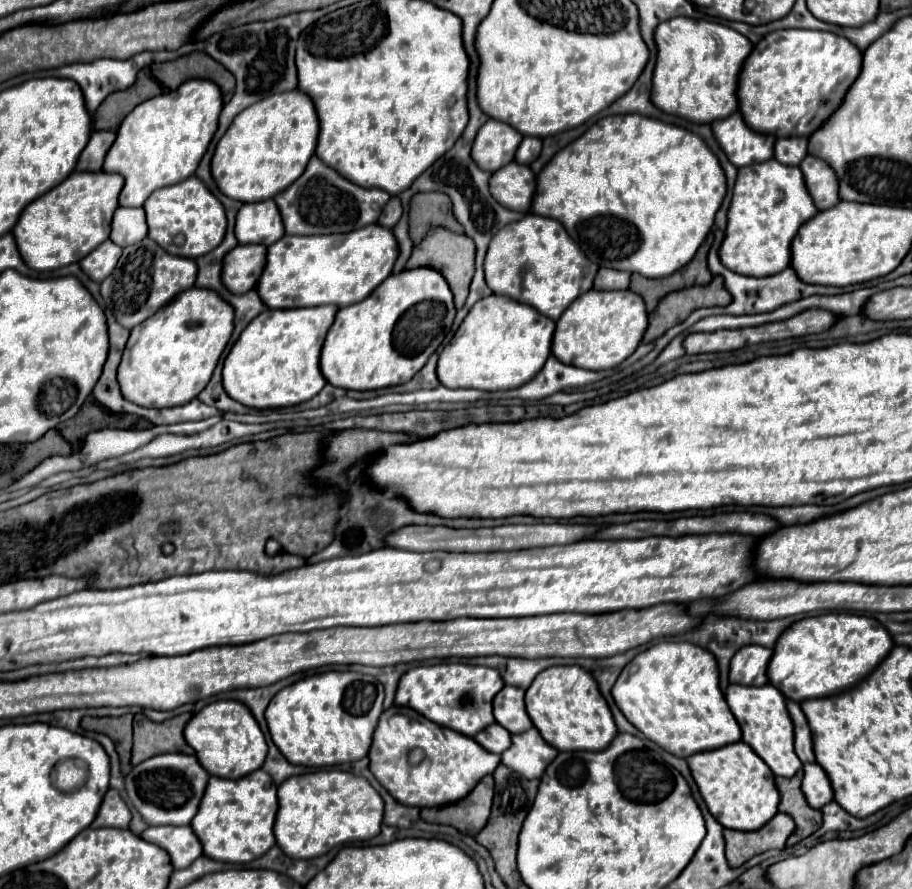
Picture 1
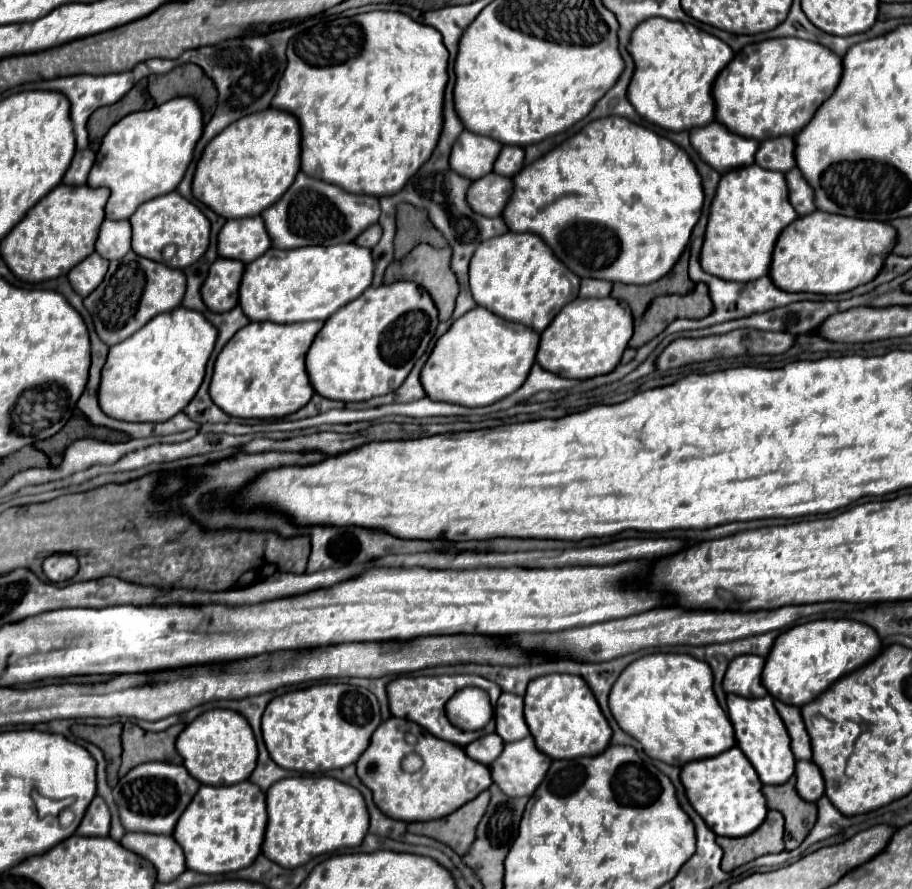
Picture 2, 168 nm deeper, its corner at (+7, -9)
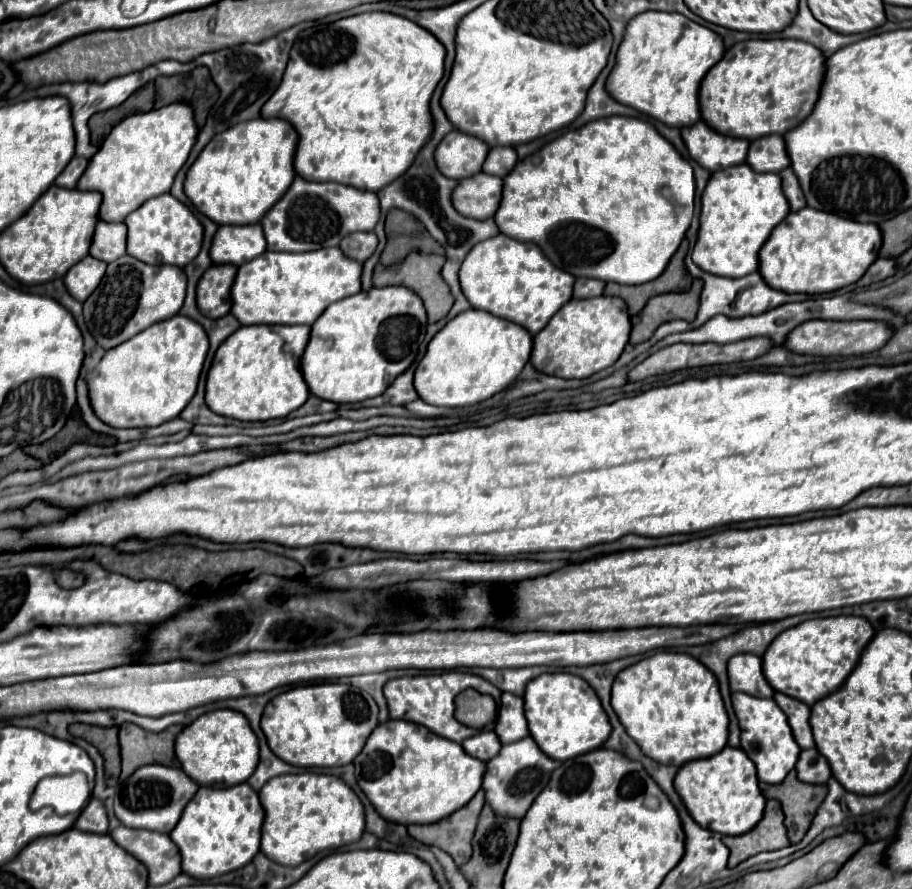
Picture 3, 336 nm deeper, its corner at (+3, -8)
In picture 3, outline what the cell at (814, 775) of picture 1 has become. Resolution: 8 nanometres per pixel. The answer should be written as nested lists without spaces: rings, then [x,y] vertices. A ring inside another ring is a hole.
[[[816,748],[800,752],[796,772],[798,772],[798,778],[808,784],[826,784],[828,778],[832,776],[832,770],[826,758],[822,758],[822,754],[818,754]]]

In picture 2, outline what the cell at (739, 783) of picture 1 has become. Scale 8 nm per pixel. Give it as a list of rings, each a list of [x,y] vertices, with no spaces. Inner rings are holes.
[[[732,747],[716,757],[690,761],[682,767],[680,773],[682,785],[686,787],[686,795],[698,815],[706,821],[706,825],[722,837],[742,837],[750,835],[762,819],[766,819],[768,807],[762,795],[762,783],[750,767],[750,761],[742,755],[738,747]]]

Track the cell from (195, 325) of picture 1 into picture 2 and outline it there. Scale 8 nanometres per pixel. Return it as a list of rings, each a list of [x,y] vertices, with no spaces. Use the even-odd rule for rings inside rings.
[[[180,305],[174,311],[156,315],[140,331],[130,335],[130,339],[110,347],[108,361],[102,369],[102,381],[98,391],[102,411],[114,419],[146,421],[146,423],[160,423],[184,411],[186,405],[196,395],[198,387],[202,385],[206,363],[214,351],[216,339],[218,339],[218,329],[200,311],[186,309]]]

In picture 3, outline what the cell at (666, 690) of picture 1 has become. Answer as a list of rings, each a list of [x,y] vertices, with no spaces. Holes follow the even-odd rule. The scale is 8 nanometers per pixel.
[[[656,652],[654,656],[618,672],[612,684],[612,708],[642,752],[660,764],[682,766],[690,760],[714,756],[728,740],[728,714],[718,690],[718,680],[710,674],[710,670],[706,670],[706,666],[702,666],[702,662],[688,654]]]

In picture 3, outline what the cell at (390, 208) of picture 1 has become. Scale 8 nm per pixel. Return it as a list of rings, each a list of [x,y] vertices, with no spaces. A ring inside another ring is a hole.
[[[354,232],[354,234],[348,234],[340,244],[338,248],[348,256],[348,258],[354,258],[358,262],[364,262],[378,246],[378,238],[374,232]]]

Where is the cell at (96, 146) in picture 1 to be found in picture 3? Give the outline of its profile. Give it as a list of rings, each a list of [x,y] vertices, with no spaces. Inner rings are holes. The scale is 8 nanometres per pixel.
[[[74,156],[74,158],[68,162],[68,166],[62,170],[62,174],[54,180],[54,184],[66,186],[66,188],[76,188],[76,184],[78,184],[82,172],[86,170],[86,166],[88,166],[88,160],[86,160],[86,158]]]

